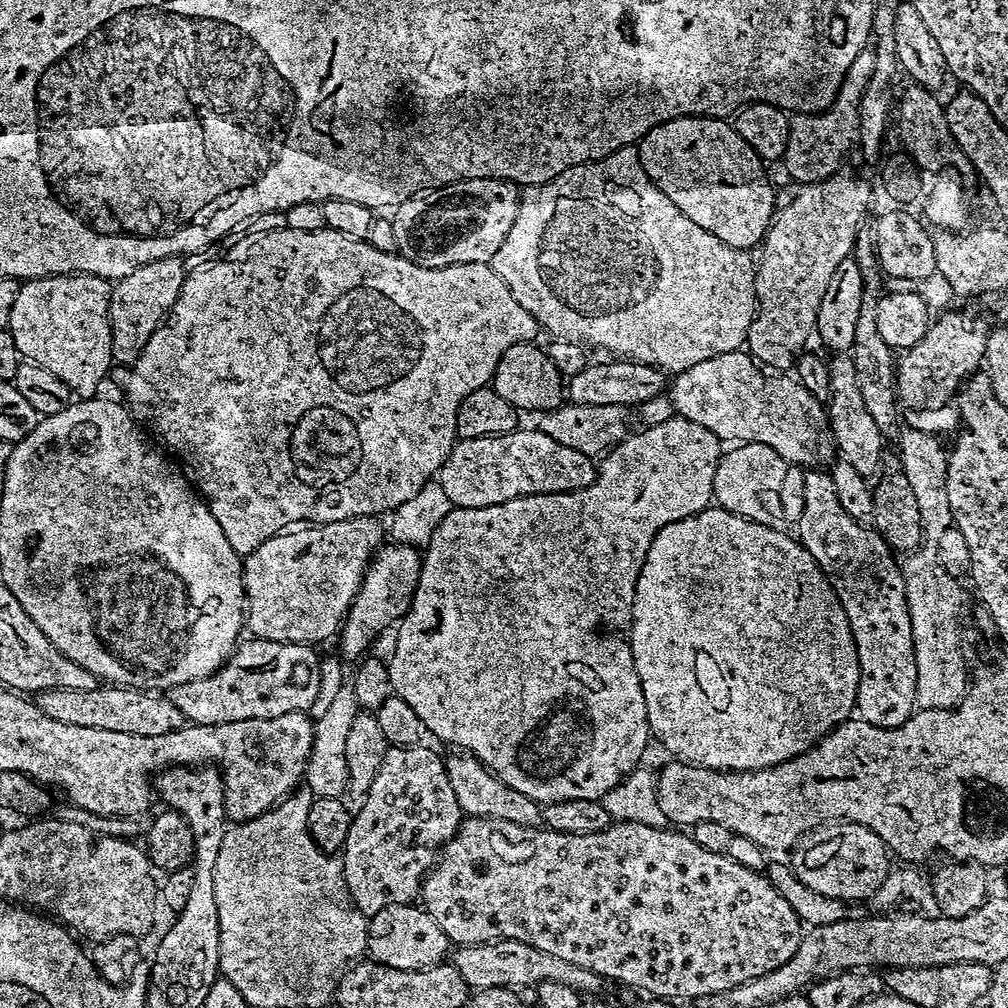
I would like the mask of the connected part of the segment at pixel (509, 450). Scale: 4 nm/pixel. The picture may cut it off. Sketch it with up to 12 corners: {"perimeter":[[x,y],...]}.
{"perimeter":[[535,427],[457,441],[453,507],[577,492],[591,455]]}

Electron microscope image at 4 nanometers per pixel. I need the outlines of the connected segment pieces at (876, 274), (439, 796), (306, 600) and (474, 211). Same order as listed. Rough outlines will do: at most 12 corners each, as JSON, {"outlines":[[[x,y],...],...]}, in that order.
{"outlines":[[[856,237],[864,297],[848,357],[885,441],[899,439],[893,349],[878,331],[882,273]],[[389,747],[355,809],[342,884],[411,904],[460,828],[441,753]],[[309,523],[243,557],[247,631],[339,633],[386,532]],[[470,178],[397,204],[396,252],[487,264],[521,189]]]}

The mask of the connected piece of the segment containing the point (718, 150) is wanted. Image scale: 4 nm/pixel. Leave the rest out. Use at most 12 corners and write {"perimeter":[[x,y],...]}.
{"perimeter":[[664,121],[648,179],[694,226],[752,250],[772,223],[765,161],[731,123]]}

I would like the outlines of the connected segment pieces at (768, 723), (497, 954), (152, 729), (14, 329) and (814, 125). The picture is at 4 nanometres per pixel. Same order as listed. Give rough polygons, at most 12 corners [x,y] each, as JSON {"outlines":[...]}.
{"outlines":[[[662,526],[628,644],[677,761],[762,770],[853,715],[795,535]],[[517,940],[465,944],[450,963],[469,989],[566,982],[602,978]],[[138,688],[46,690],[34,703],[66,726],[170,734],[186,724]],[[39,276],[7,331],[80,398],[114,368],[113,285]],[[854,58],[831,108],[788,125],[782,167],[797,185],[841,169],[874,70]]]}

